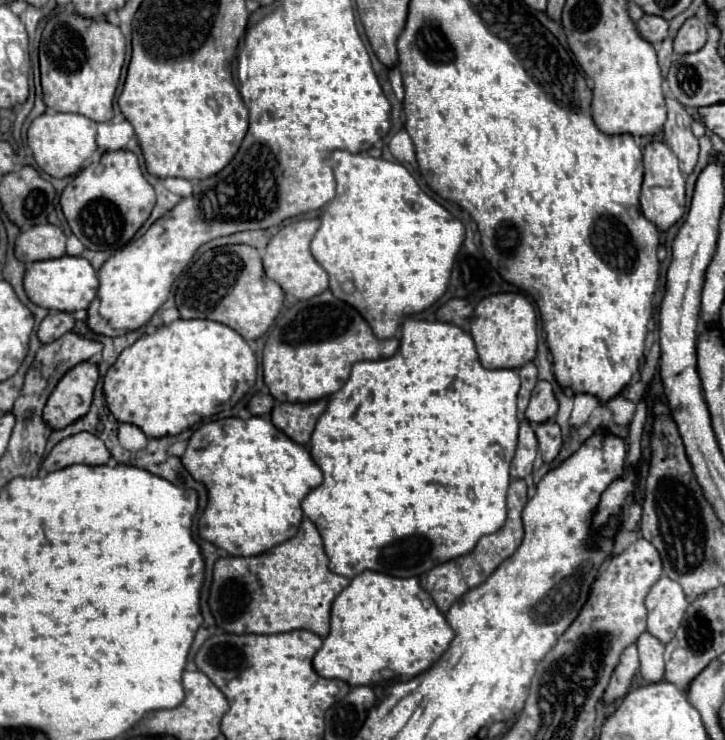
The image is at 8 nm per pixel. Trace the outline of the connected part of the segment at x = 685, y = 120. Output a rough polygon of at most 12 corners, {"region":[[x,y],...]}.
{"region":[[667,99],[665,143],[689,175],[699,159],[693,117],[677,99]]}

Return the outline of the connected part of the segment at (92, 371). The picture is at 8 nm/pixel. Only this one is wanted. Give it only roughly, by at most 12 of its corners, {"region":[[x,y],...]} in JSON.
{"region":[[67,371],[43,409],[51,429],[65,429],[91,407],[99,371]]}

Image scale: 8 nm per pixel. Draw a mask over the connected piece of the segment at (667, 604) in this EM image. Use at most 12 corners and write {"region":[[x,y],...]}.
{"region":[[677,581],[645,597],[647,631],[667,645],[687,609]]}

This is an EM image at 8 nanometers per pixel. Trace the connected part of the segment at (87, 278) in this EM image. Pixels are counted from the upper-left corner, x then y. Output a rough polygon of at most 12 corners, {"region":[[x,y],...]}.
{"region":[[63,255],[27,265],[31,303],[73,313],[89,307],[97,273]]}

